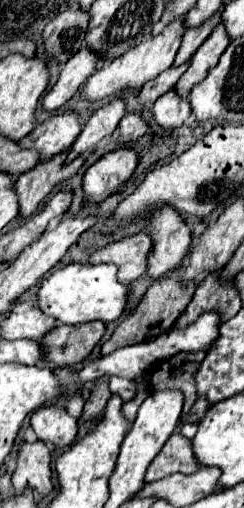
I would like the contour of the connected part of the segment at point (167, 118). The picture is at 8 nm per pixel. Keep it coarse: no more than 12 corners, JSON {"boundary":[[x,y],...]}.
{"boundary":[[167,92],[153,104],[153,120],[167,132],[191,114],[189,100]]}

